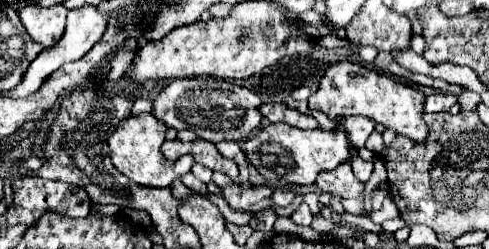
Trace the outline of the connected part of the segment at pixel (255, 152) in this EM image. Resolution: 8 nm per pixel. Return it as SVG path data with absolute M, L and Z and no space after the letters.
M274 123L264 129L258 129L246 143L244 151L248 161L258 169L258 173L266 179L266 183L274 189L290 191L300 185L316 183L318 173L332 171L342 163L352 159L350 143L346 133L336 131L322 131L322 129L296 129L286 123Z

